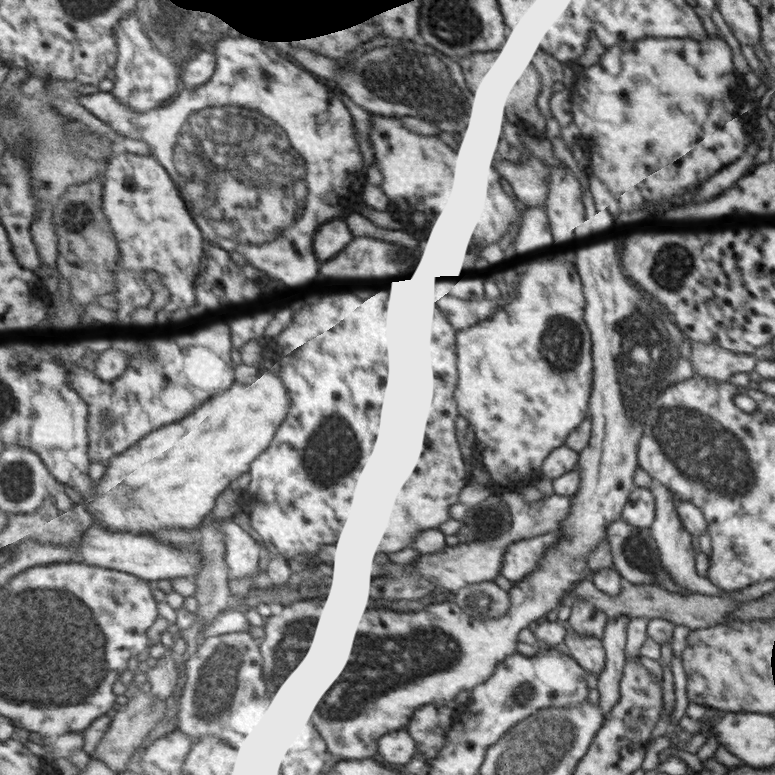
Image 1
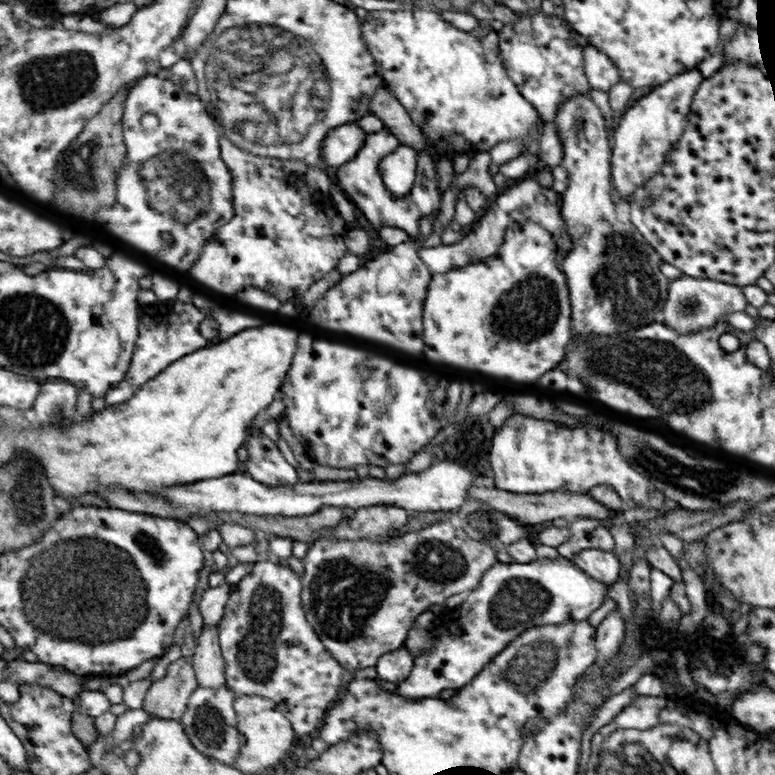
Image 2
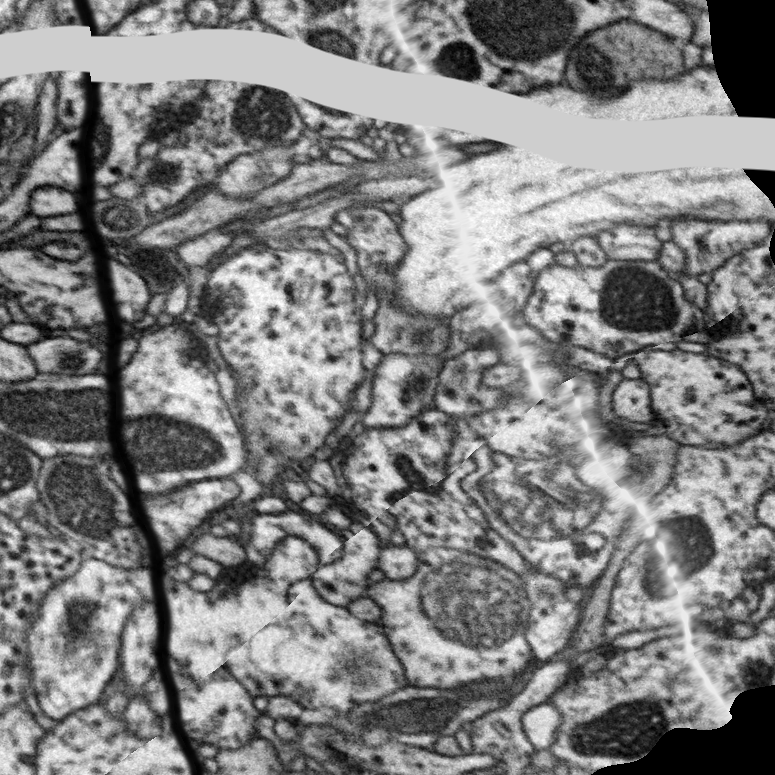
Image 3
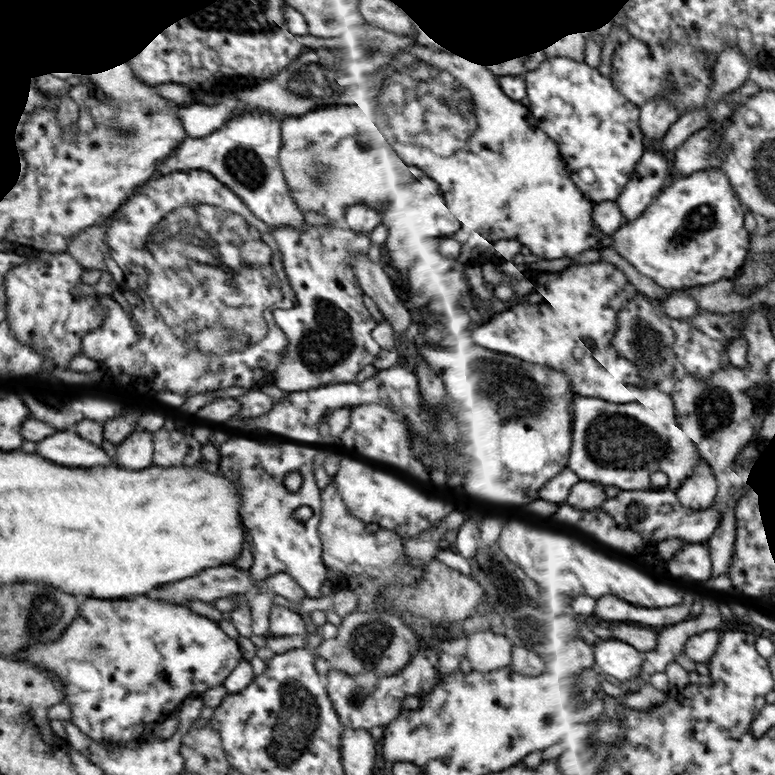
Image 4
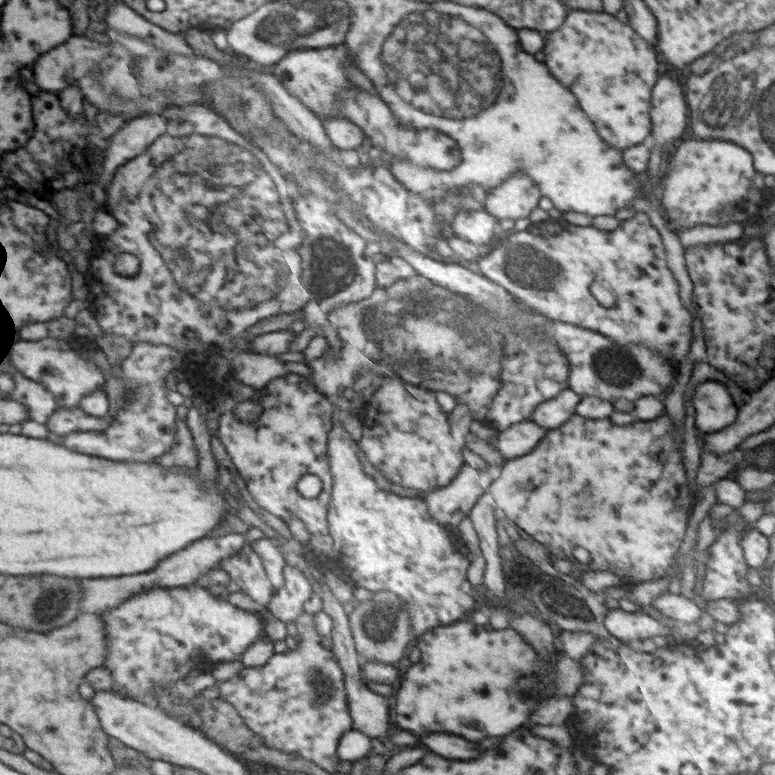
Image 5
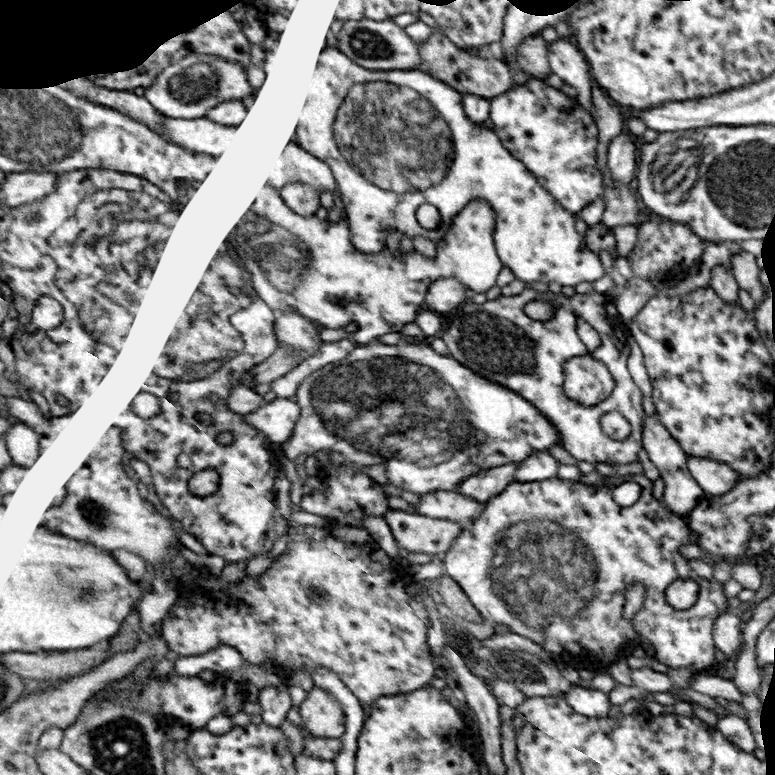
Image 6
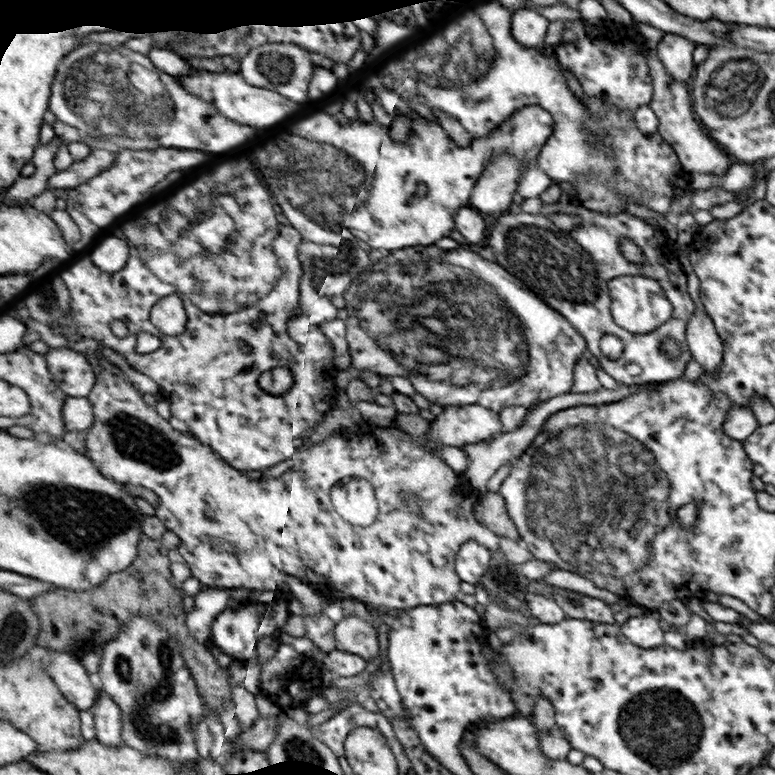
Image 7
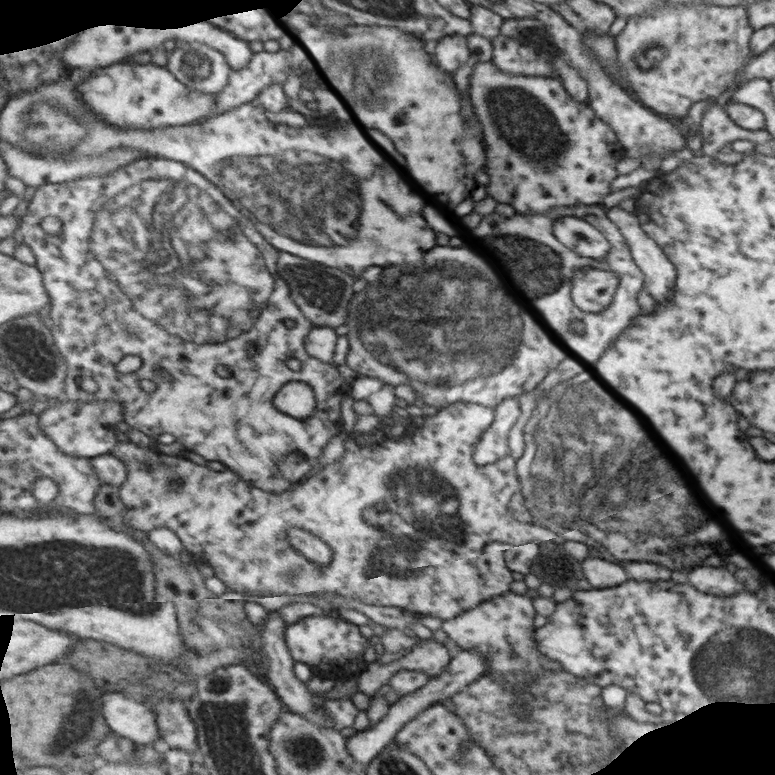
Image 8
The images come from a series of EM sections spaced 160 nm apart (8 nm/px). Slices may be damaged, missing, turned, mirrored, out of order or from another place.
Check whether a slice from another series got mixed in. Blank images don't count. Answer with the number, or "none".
none

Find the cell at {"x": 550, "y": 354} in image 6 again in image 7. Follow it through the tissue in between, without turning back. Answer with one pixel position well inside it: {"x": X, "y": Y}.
{"x": 569, "y": 272}

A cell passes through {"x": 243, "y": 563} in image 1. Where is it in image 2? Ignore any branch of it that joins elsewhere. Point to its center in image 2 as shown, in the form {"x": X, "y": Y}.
{"x": 264, "y": 462}

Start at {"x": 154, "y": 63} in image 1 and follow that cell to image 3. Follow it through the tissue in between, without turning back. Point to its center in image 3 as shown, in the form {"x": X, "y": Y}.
{"x": 696, "y": 539}

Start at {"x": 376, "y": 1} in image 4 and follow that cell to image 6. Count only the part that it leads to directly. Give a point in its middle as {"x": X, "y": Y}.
{"x": 375, "y": 43}

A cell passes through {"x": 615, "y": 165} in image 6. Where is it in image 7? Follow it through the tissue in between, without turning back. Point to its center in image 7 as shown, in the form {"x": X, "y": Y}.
{"x": 675, "y": 53}

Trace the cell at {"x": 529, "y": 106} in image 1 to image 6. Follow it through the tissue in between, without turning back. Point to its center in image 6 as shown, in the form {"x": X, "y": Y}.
{"x": 530, "y": 56}

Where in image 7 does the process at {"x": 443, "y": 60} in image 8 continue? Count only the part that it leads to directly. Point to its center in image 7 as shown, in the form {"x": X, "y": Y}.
{"x": 529, "y": 28}

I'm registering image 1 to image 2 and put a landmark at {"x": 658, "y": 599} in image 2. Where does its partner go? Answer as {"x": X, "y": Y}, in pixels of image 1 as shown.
{"x": 649, "y": 695}

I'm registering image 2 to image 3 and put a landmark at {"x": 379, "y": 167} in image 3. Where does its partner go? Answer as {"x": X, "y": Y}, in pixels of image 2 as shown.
{"x": 241, "y": 521}

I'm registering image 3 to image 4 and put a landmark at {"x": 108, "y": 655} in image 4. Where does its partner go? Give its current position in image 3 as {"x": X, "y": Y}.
{"x": 518, "y": 26}

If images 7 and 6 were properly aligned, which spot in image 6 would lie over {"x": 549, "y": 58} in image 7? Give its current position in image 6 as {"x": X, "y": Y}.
{"x": 496, "y": 144}

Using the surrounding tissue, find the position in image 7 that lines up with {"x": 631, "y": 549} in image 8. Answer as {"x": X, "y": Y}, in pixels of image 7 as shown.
{"x": 574, "y": 588}

